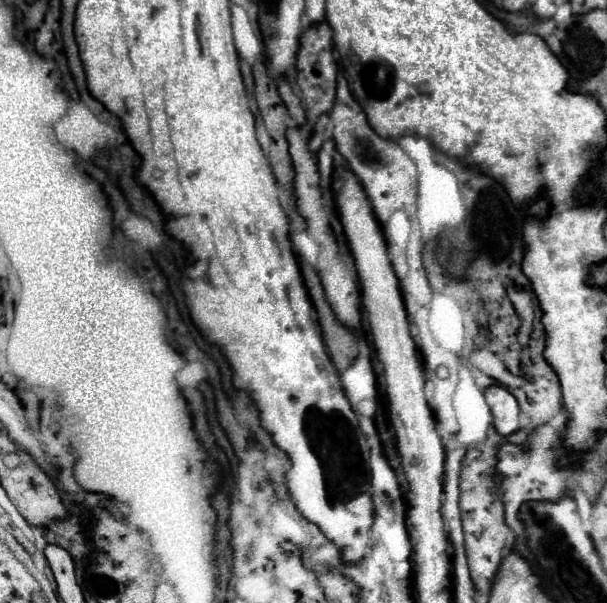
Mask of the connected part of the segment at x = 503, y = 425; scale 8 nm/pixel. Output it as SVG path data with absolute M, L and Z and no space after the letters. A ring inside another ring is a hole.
M500 385L488 387L484 395L492 409L496 431L500 435L510 435L510 433L518 431L520 429L520 405L518 405L516 397Z

